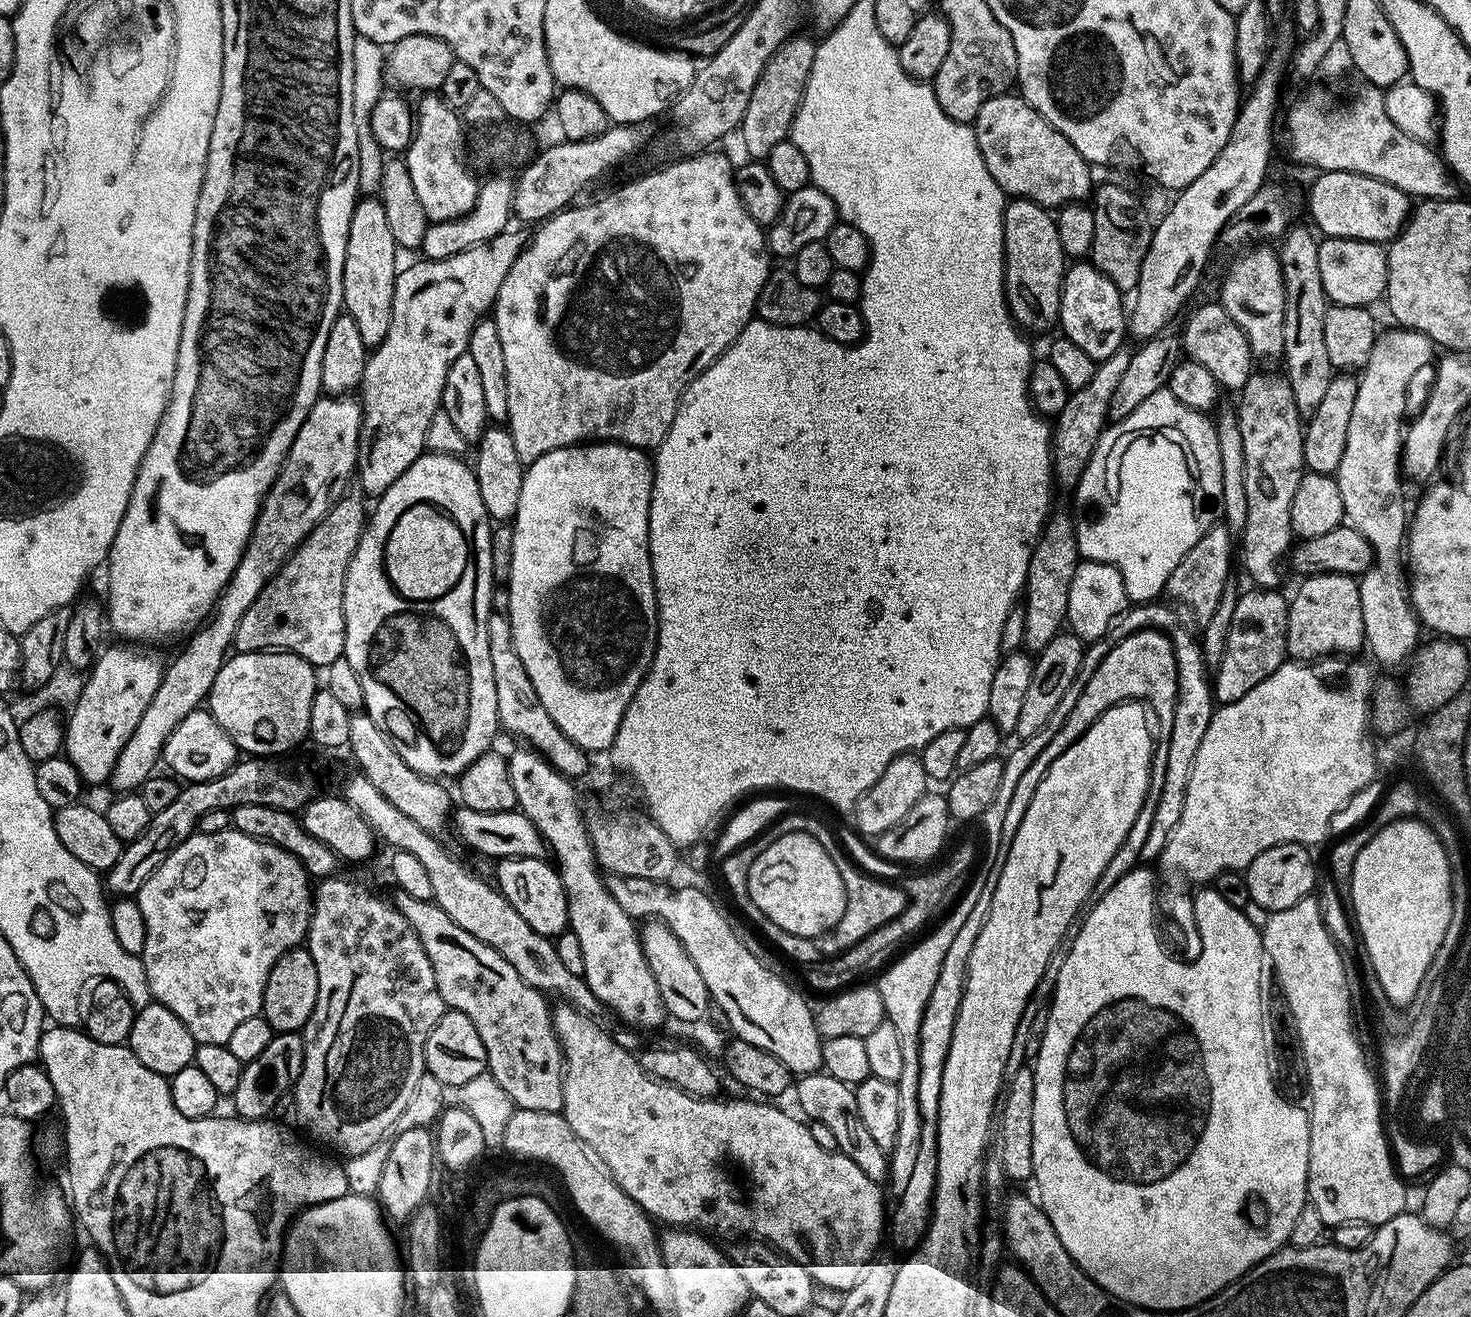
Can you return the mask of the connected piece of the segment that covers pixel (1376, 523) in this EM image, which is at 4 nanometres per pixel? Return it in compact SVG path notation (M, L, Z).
M1392 326L1389 332L1381 331L1377 335L1372 349L1370 350L1370 358L1364 364L1364 367L1358 372L1358 398L1354 398L1354 410L1356 411L1350 418L1350 427L1346 434L1346 450L1342 454L1342 462L1335 472L1335 478L1338 482L1338 491L1342 494L1342 506L1344 507L1344 519L1354 530L1358 530L1358 534L1362 534L1362 538L1366 538L1366 542L1370 542L1372 547L1373 561L1364 575L1359 577L1358 583L1360 585L1360 597L1362 598L1362 622L1364 623L1364 643L1367 651L1372 651L1372 656L1378 663L1386 668L1396 668L1401 663L1401 666L1415 653L1416 648L1419 647L1422 633L1422 626L1413 610L1412 599L1409 594L1408 585L1409 579L1406 573L1404 560L1402 557L1402 549L1406 544L1406 533L1410 527L1410 512L1409 509L1404 509L1404 484L1402 479L1402 453L1404 451L1404 433L1406 419L1404 420L1404 411L1408 408L1408 387L1412 384L1412 379L1427 366L1432 360L1432 351L1434 345L1432 339L1428 336L1423 336L1420 332L1413 332L1411 328L1402 328L1399 326Z

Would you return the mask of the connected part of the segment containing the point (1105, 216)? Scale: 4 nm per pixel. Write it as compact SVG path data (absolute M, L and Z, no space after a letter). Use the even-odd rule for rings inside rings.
M1099 183L1093 191L1094 246L1089 252L1090 262L1102 270L1122 294L1135 291L1141 277L1142 262L1152 241L1154 222L1143 208L1134 193L1118 184Z

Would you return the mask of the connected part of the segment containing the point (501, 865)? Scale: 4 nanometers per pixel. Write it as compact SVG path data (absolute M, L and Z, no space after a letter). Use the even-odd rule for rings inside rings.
M535 856L534 858L499 859L496 868L496 886L522 914L522 919L530 925L530 930L538 930L538 934L555 938L568 928L568 899L566 890L562 886L559 871L547 859Z

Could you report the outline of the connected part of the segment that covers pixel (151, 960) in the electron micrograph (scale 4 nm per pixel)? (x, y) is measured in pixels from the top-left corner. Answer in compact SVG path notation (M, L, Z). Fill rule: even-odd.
M234 827L222 830L218 834L206 834L196 832L190 838L186 838L176 849L164 859L154 870L154 874L141 886L136 893L135 900L142 910L142 918L146 922L146 946L144 947L143 961L146 970L148 985L152 991L152 1000L157 1004L166 1006L178 1018L182 1018L182 1026L190 1030L190 1034L196 1039L197 1044L227 1044L230 1034L246 1018L254 1018L261 1015L264 1006L264 991L266 982L270 978L270 970L282 954L286 954L291 948L301 947L305 943L308 934L308 923L312 917L313 885L310 883L308 872L286 850L282 850L277 844L269 840L250 838L250 834L242 834Z

